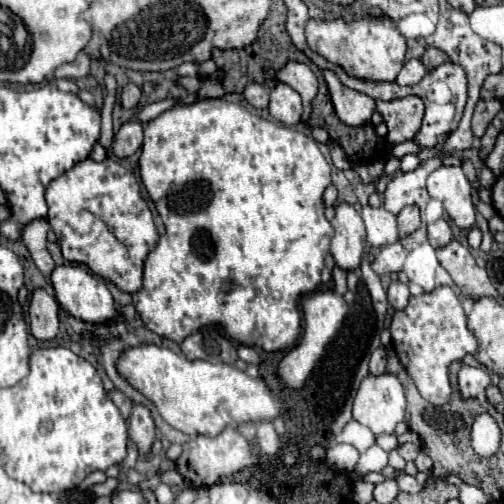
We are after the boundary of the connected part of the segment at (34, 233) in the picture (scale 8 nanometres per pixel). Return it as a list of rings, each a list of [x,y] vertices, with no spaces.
[[[34,220],[34,222],[30,222],[30,224],[24,228],[24,232],[22,232],[22,242],[24,242],[24,246],[30,250],[30,254],[32,254],[34,262],[36,262],[38,270],[40,270],[46,278],[50,276],[52,268],[56,266],[54,260],[52,260],[52,256],[50,256],[50,252],[48,252],[48,248],[46,248],[46,244],[48,244],[48,240],[46,240],[48,230],[50,230],[50,226],[48,226],[46,220]]]

